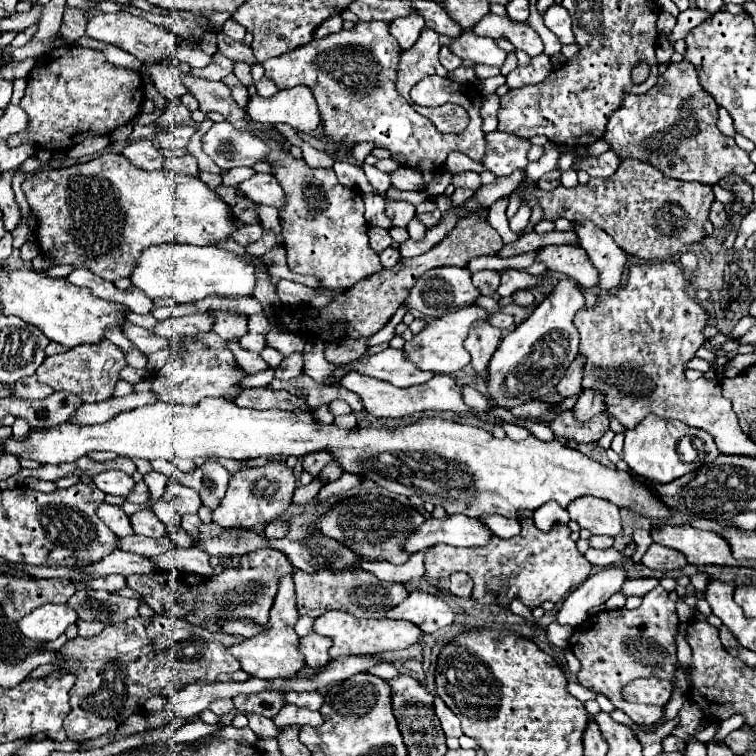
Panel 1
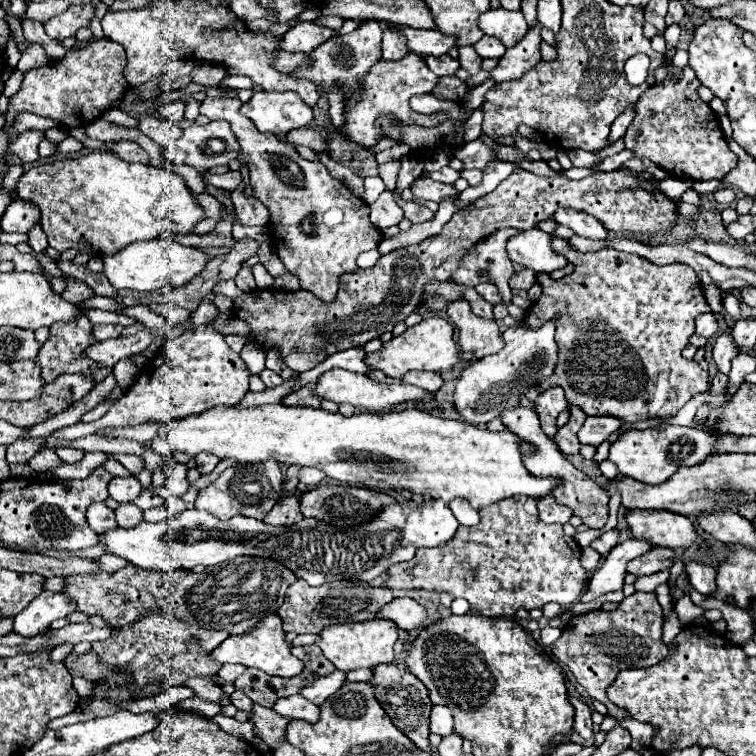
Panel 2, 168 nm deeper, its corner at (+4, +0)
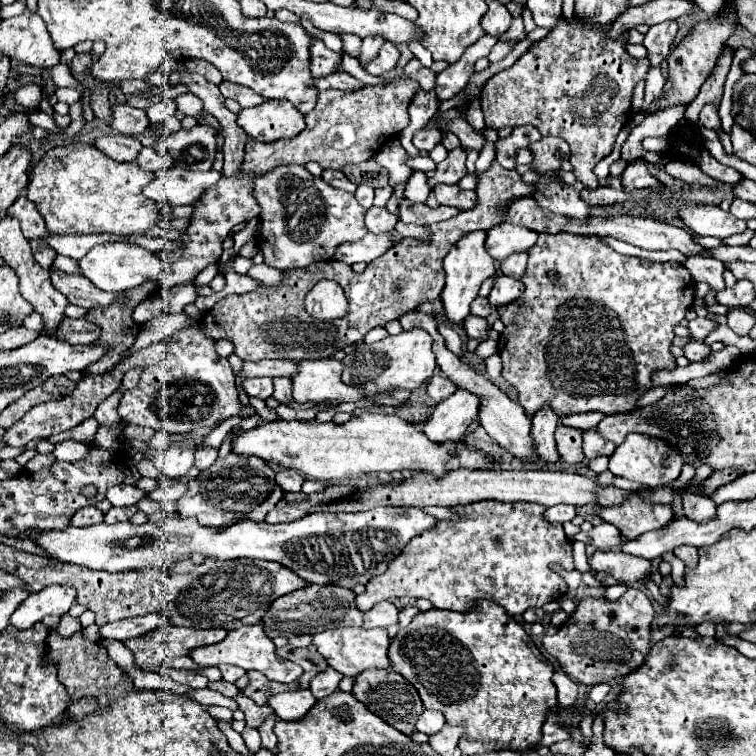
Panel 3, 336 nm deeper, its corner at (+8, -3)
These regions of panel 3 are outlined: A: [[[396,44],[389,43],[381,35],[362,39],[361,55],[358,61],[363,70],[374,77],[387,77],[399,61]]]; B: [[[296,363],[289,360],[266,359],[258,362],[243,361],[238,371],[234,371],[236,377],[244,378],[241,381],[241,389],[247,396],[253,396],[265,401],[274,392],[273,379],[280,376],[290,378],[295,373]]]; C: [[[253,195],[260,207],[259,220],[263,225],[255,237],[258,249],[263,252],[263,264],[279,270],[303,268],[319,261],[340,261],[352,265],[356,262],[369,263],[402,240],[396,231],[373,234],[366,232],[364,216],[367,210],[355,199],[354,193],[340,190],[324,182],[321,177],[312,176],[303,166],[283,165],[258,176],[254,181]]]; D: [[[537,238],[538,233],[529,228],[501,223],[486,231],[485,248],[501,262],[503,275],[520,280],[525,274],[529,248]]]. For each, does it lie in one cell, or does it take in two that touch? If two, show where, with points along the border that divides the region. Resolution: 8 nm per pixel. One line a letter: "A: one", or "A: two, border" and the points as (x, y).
A: two, border (385, 40), (376, 54), (362, 64)
B: two, border (244, 379), (246, 377), (260, 376), (268, 376), (272, 379)
C: two, border (367, 232), (359, 239), (341, 243), (329, 259)
D: two, border (527, 252), (514, 252), (500, 261)

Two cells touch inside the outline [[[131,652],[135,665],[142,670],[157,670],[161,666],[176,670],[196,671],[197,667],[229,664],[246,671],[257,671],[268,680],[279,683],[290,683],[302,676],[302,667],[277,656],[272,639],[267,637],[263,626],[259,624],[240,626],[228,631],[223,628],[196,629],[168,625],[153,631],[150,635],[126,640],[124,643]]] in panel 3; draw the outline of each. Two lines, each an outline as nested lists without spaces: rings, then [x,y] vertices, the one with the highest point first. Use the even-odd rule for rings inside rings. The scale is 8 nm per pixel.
[[[168,625],[168,627],[161,627],[158,631],[153,631],[150,635],[139,636],[139,638],[126,640],[124,643],[131,652],[135,665],[142,668],[142,670],[157,670],[161,666],[174,668],[176,670],[196,671],[196,664],[189,659],[189,652],[198,646],[208,646],[216,644],[225,639],[228,630],[223,628],[211,629],[196,629],[189,627],[181,627]]]
[[[259,623],[240,626],[240,628],[228,631],[226,638],[216,644],[193,648],[189,652],[189,659],[200,668],[229,664],[242,668],[242,670],[261,672],[268,680],[279,683],[290,683],[302,676],[302,667],[277,656],[275,648],[274,642],[267,637],[263,626]]]

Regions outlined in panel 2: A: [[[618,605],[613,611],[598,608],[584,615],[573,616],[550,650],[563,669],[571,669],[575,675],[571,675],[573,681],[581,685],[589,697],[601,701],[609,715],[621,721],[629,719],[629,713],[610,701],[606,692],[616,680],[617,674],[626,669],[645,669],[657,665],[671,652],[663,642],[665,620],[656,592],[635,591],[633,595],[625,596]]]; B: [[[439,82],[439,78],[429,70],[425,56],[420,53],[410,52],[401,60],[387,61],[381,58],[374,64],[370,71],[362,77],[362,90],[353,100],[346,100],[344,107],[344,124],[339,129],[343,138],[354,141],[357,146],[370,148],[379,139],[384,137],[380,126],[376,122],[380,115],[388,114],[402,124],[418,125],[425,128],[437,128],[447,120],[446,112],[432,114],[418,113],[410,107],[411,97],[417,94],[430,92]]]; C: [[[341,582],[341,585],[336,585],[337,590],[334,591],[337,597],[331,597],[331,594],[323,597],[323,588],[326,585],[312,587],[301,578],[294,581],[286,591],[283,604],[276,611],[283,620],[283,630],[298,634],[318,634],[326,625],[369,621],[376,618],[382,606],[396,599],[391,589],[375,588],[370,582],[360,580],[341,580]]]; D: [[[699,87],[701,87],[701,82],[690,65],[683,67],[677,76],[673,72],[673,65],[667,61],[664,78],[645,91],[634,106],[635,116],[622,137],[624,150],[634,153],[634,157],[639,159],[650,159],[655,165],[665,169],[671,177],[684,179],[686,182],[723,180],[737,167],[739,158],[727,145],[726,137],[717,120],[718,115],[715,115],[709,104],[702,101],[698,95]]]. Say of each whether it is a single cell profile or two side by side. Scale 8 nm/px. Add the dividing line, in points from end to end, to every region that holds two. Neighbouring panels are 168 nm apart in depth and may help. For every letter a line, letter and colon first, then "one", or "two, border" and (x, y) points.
A: one
B: one
C: one
D: one

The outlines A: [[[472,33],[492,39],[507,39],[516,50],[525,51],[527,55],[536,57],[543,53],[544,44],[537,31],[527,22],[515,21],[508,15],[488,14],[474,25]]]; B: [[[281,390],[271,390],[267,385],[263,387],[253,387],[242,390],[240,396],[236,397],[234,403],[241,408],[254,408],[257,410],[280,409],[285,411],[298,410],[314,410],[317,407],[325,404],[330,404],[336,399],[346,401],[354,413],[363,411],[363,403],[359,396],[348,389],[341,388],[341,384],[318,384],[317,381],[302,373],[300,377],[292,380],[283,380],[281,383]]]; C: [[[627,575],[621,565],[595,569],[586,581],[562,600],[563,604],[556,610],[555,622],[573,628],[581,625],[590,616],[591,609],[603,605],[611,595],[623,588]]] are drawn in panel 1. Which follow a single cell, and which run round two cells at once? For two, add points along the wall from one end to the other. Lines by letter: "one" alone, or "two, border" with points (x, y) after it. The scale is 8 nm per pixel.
A: one
B: two, border (282, 390), (286, 389), (298, 395), (310, 409)
C: one

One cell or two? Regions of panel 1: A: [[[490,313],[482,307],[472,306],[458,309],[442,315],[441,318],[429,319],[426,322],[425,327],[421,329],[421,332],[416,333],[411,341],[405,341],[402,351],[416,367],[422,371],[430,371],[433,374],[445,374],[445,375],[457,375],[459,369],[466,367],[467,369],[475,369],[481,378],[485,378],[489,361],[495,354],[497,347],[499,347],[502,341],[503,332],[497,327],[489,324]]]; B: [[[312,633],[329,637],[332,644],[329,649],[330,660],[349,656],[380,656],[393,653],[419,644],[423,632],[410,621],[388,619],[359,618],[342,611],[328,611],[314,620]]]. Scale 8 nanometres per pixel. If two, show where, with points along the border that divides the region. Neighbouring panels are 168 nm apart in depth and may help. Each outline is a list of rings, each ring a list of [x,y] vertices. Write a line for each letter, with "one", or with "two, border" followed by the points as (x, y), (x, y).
A: two, border (488, 320), (477, 320), (471, 326), (463, 341), (463, 346), (471, 357), (469, 368)
B: one

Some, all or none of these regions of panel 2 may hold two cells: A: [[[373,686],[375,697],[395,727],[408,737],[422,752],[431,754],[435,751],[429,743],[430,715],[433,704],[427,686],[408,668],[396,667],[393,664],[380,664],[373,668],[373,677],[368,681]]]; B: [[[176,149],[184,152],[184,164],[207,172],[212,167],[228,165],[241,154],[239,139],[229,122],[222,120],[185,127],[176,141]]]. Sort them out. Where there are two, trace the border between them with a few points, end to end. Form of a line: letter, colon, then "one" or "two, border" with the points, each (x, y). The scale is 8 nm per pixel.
A: one
B: one

